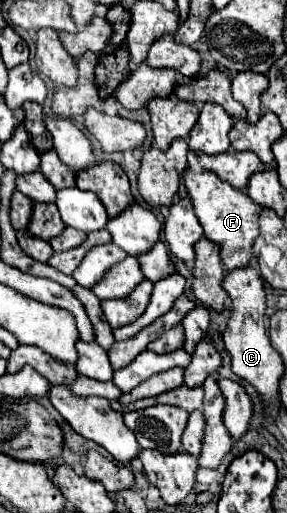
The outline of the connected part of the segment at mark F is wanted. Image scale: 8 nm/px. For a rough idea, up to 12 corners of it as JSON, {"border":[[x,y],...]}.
{"border":[[183,171],[227,269],[249,265],[259,207],[211,171]]}

